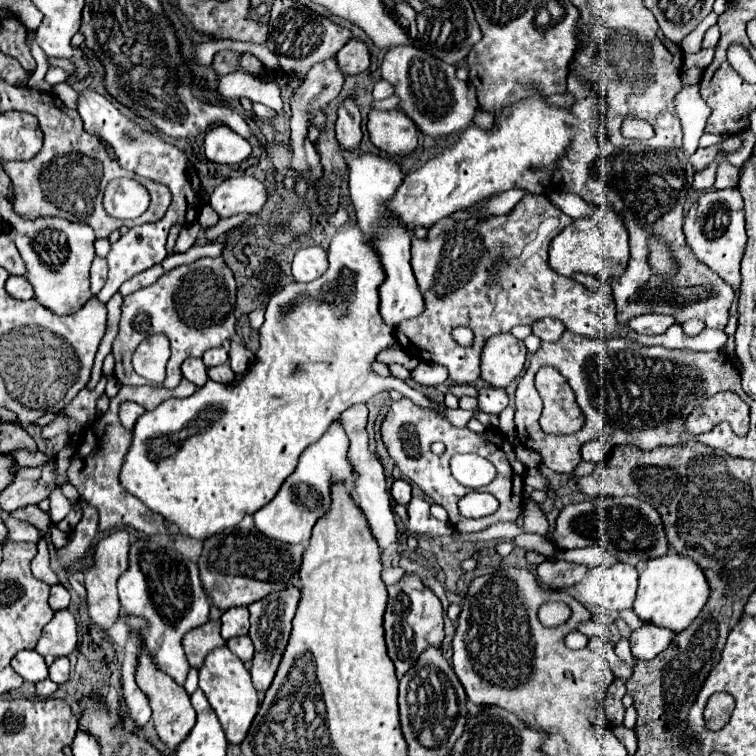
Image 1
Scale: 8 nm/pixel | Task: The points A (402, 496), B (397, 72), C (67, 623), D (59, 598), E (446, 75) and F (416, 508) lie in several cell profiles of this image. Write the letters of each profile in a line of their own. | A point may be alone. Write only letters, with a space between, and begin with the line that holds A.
A
B E
C
D
F

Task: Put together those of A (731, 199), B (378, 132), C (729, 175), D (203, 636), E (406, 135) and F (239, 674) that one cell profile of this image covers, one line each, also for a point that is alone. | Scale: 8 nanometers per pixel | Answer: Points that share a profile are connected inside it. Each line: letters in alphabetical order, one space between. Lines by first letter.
A
B E
C
D
F

